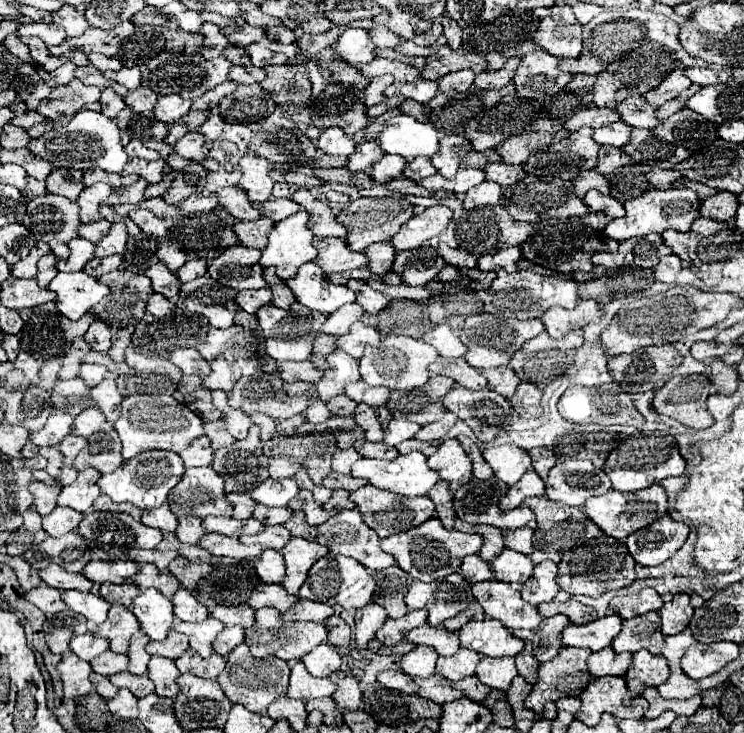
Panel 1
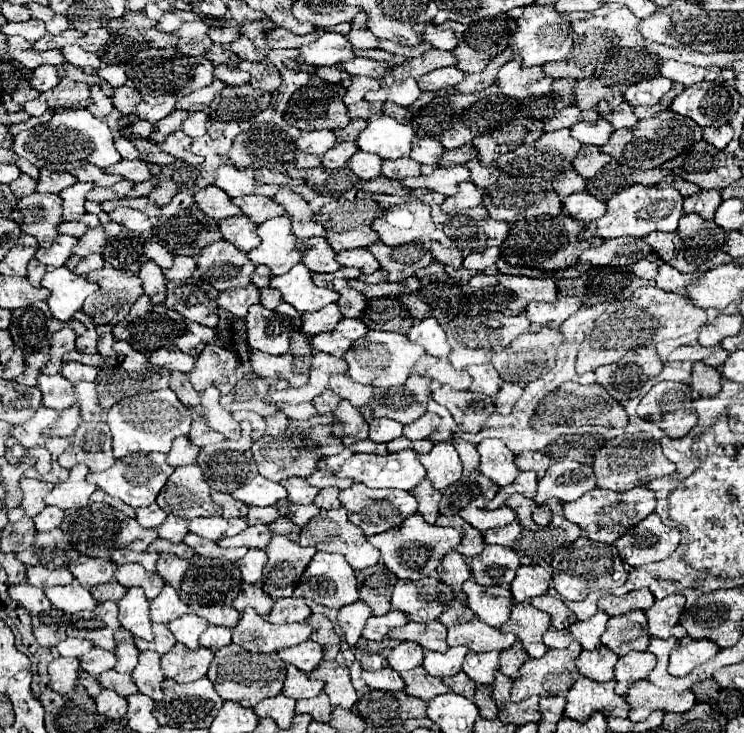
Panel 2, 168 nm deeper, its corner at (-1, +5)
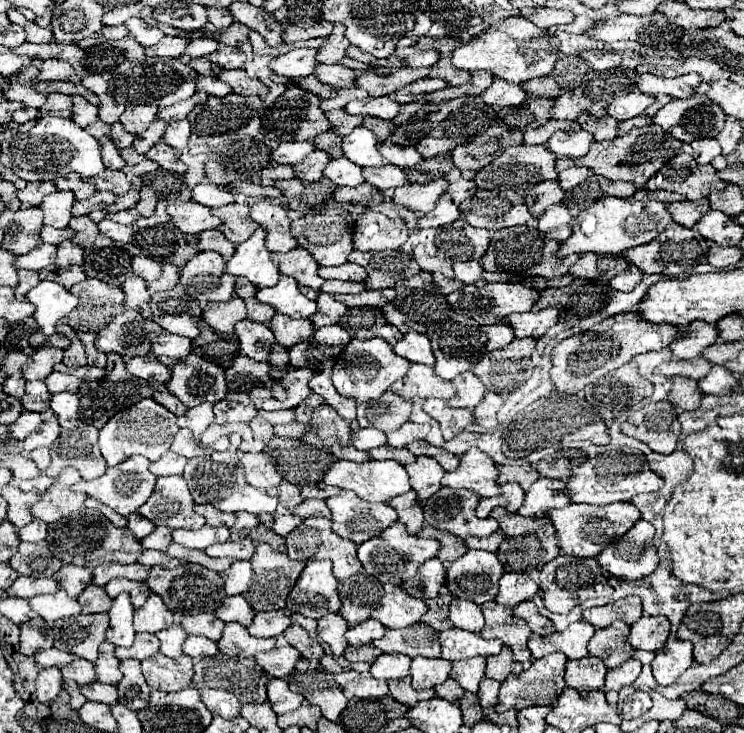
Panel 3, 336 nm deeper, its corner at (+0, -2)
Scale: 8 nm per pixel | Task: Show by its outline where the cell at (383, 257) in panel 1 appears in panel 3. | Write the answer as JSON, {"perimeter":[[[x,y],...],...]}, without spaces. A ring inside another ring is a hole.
{"perimeter":[[[350,261],[344,265],[338,265],[338,267],[320,267],[318,273],[320,273],[320,277],[342,279],[342,281],[364,281],[364,277],[366,277],[366,269],[362,269],[360,265],[354,265]]]}

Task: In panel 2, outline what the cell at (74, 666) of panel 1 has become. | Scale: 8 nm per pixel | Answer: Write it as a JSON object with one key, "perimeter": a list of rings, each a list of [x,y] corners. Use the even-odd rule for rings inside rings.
{"perimeter":[[[55,658],[49,664],[49,688],[61,696],[73,692],[79,674],[79,658]]]}

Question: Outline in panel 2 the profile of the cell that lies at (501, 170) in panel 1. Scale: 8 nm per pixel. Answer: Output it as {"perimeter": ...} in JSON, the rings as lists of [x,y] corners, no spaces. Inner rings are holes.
{"perimeter":[[[473,158],[471,162],[467,162],[465,166],[469,168],[469,182],[473,182],[479,190],[495,184],[501,178],[501,172],[495,170],[495,166],[491,166],[491,168],[481,166],[481,162],[477,158]]]}

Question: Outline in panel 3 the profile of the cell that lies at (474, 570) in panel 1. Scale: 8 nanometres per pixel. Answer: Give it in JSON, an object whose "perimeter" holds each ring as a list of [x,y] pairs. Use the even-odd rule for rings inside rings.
{"perimeter":[[[438,557],[426,561],[426,565],[422,565],[422,569],[418,569],[418,573],[412,579],[402,583],[402,587],[414,597],[422,599],[438,597],[440,591],[446,587],[444,563]]]}

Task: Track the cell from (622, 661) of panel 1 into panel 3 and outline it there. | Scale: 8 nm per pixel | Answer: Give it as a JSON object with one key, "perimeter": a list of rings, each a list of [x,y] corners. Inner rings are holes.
{"perimeter":[[[584,657],[566,663],[564,681],[568,687],[574,687],[578,691],[594,691],[604,687],[604,675],[606,665],[602,665],[602,661],[596,661],[596,657]]]}

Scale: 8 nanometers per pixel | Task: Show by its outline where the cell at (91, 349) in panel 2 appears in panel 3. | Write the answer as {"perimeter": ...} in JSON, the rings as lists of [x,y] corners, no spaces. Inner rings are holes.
{"perimeter":[[[74,333],[70,337],[70,341],[72,341],[72,345],[64,351],[64,365],[68,365],[68,367],[82,367],[82,365],[86,365],[86,349],[84,349],[82,341],[78,339],[78,335]]]}

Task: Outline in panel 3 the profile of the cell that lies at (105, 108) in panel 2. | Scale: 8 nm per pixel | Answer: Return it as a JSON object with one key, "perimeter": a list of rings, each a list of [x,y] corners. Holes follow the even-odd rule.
{"perimeter":[[[74,95],[74,107],[72,107],[72,119],[80,125],[80,127],[88,127],[90,123],[94,123],[98,119],[98,107],[88,103],[82,95]]]}

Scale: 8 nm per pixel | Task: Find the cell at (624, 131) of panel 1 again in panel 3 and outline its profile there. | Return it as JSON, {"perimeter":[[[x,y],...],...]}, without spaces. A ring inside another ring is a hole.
{"perimeter":[[[558,131],[554,133],[554,137],[550,137],[550,141],[546,143],[558,157],[584,157],[590,149],[590,145],[594,143],[594,139],[590,139],[590,133],[582,131]]]}

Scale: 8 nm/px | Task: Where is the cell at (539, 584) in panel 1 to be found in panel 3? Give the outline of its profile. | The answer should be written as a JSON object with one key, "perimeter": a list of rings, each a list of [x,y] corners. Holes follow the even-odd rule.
{"perimeter":[[[504,573],[500,579],[500,593],[496,597],[496,603],[514,607],[522,601],[532,599],[540,587],[526,575],[526,573]]]}

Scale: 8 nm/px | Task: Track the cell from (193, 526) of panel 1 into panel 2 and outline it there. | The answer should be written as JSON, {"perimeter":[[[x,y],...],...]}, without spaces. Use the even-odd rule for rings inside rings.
{"perimeter":[[[167,516],[161,526],[155,528],[159,538],[167,538],[171,542],[181,542],[183,536],[187,534],[187,520],[179,516]]]}

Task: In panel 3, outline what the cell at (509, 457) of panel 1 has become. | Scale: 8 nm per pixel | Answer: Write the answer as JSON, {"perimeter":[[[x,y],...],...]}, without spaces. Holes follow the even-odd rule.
{"perimeter":[[[472,447],[462,455],[460,467],[452,473],[446,473],[442,485],[456,489],[474,489],[480,497],[496,497],[500,489],[498,465],[488,453]]]}

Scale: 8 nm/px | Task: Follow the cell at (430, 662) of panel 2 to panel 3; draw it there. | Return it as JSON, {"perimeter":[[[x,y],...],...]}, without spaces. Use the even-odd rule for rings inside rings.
{"perimeter":[[[414,657],[410,677],[414,689],[428,689],[444,683],[450,677],[452,663],[446,659],[426,659],[426,657]]]}

